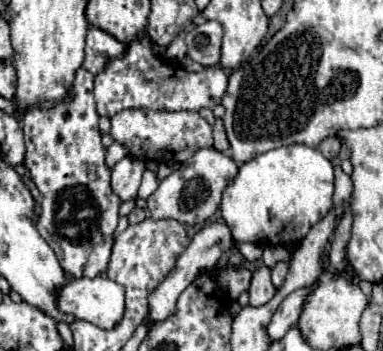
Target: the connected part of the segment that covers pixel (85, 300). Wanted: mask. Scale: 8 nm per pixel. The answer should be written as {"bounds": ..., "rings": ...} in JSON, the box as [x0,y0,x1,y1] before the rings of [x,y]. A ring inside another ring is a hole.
{"bounds":[56,275,124,329],"rings":[[[98,275],[94,279],[68,277],[68,281],[56,291],[56,307],[60,313],[74,315],[76,319],[90,321],[92,325],[102,327],[102,329],[110,329],[116,323],[120,323],[120,319],[122,319],[124,291],[122,291],[122,285],[114,283],[112,279],[108,279],[104,275]]]}

